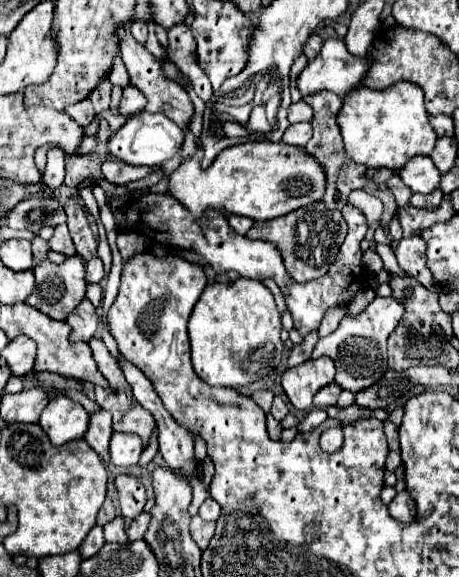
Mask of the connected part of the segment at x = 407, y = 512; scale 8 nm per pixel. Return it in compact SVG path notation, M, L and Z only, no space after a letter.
M405 491L403 493L397 493L397 497L391 501L389 505L389 513L393 519L397 519L399 523L411 523L417 515L417 509L415 509L415 501L411 499L411 495L407 495Z

